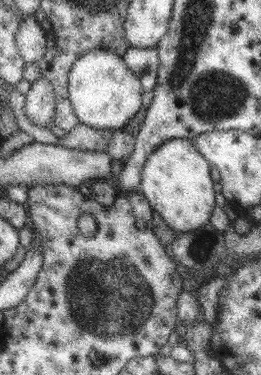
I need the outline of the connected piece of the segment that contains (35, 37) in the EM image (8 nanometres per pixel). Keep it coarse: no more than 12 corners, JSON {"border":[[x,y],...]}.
{"border":[[32,17],[20,24],[18,47],[24,61],[39,63],[47,33]]}

